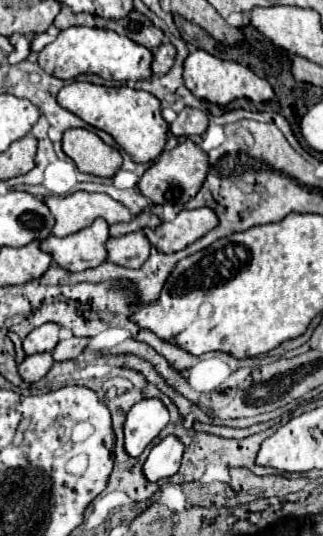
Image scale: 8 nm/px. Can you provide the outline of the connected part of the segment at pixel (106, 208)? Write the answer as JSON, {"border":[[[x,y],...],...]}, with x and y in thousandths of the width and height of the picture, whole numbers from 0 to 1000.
{"border":[[[226,358],[214,366],[146,366],[139,381],[170,403],[164,440],[195,444],[220,440],[294,414],[294,407],[331,410],[331,418],[399,414],[399,392],[350,373],[331,362],[276,362],[276,358]]]}

